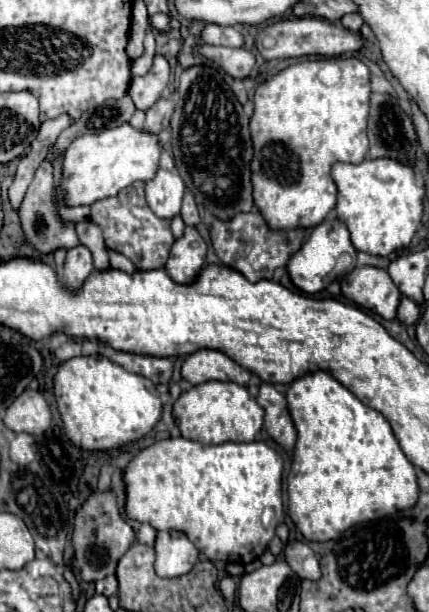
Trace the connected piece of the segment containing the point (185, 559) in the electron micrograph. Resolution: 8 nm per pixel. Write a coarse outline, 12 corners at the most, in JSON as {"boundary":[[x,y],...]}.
{"boundary":[[159,531],[155,573],[191,571],[199,551],[181,531]]}

